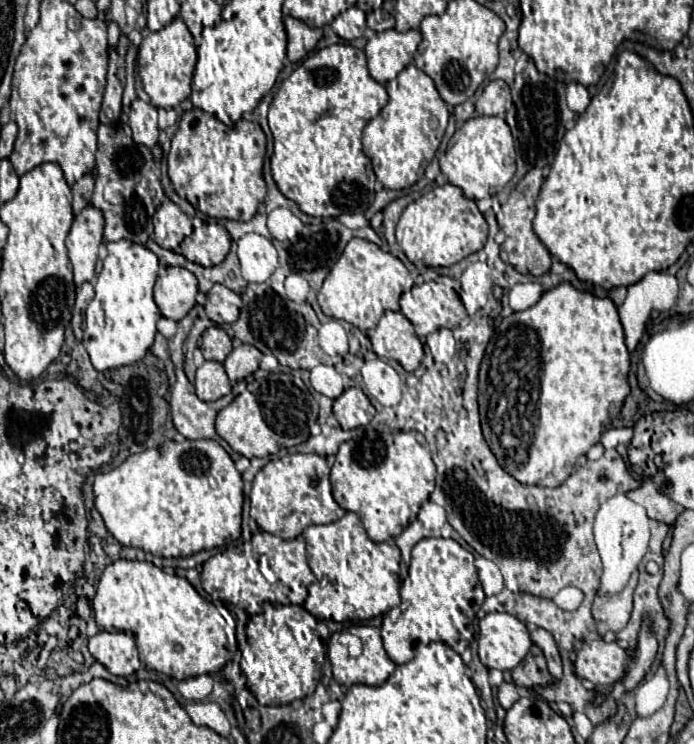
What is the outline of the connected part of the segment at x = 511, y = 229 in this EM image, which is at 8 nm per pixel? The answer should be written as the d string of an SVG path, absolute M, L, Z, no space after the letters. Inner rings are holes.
M539 168L529 170L525 174L525 178L519 182L519 186L511 192L507 204L503 204L505 242L501 246L501 260L511 264L517 272L531 274L531 276L541 276L541 274L549 272L549 266L551 266L551 260L553 260L549 250L541 244L541 240L535 236L535 232L531 228L531 222L535 218L535 200L537 200L541 184L543 184L543 172Z

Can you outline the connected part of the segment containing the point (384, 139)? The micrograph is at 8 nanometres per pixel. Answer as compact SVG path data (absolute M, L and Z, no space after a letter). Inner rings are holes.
M413 64L387 84L387 94L387 106L363 130L363 150L373 164L377 180L385 188L401 190L413 186L433 160L445 134L449 112L433 80Z

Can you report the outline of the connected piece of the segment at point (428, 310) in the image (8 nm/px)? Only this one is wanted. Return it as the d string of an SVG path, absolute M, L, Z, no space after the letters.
M433 280L405 292L401 312L411 320L419 338L439 328L455 328L467 316L459 294L451 286Z

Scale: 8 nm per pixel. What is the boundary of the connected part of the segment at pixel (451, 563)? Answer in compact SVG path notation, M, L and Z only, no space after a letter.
M423 538L415 544L408 577L400 588L401 603L384 615L381 624L385 650L395 664L409 662L415 648L429 642L443 642L463 654L473 640L475 616L485 600L473 562L473 554L451 538Z

